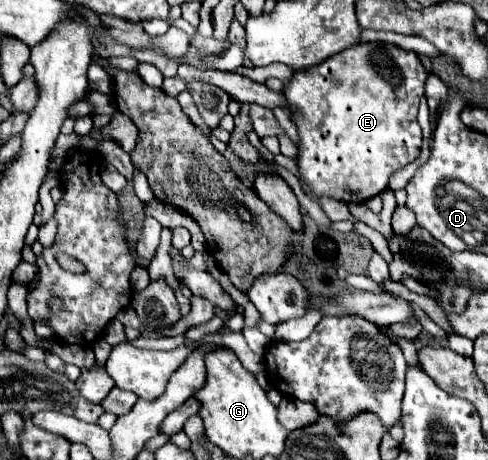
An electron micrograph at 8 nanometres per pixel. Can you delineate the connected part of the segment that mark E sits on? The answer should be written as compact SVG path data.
M387 42L357 44L313 68L297 70L283 94L289 102L291 120L299 132L299 152L295 162L299 166L305 194L317 202L327 196L345 204L363 204L385 192L389 188L389 178L403 166L411 164L421 152L417 110L427 76L429 74L417 52L407 52Z

